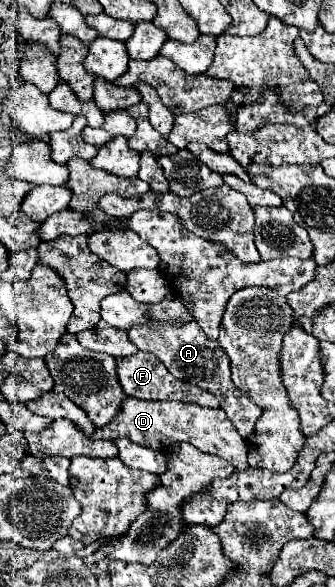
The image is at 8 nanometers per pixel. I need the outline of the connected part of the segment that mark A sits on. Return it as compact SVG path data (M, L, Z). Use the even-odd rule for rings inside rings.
M149 323L143 327L131 327L129 335L141 351L149 351L155 357L159 357L171 375L175 375L183 381L195 383L201 389L213 393L219 399L221 409L227 413L233 427L237 429L237 433L243 439L249 439L255 433L255 423L261 417L261 407L257 407L249 397L245 397L233 385L231 371L229 371L229 357L217 345L217 341L211 341L205 337L205 333L201 331L201 327L197 323L187 323L183 327L171 327L171 325L163 327L157 323Z

